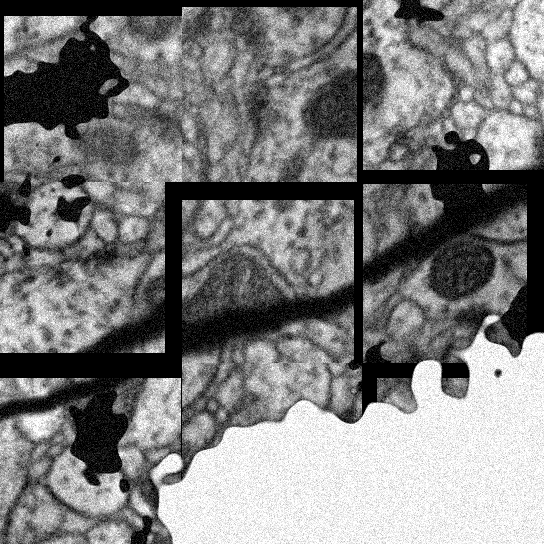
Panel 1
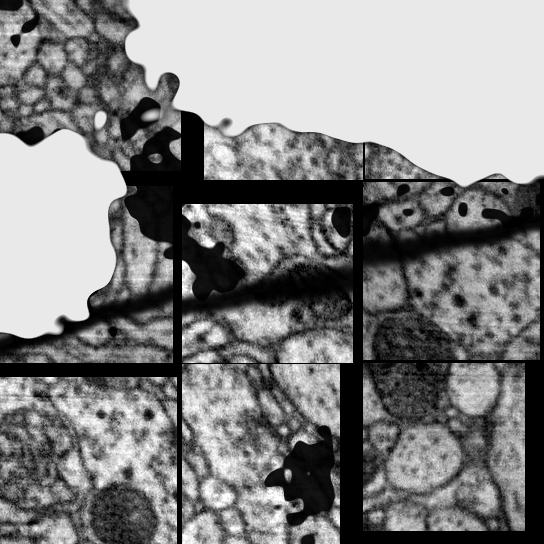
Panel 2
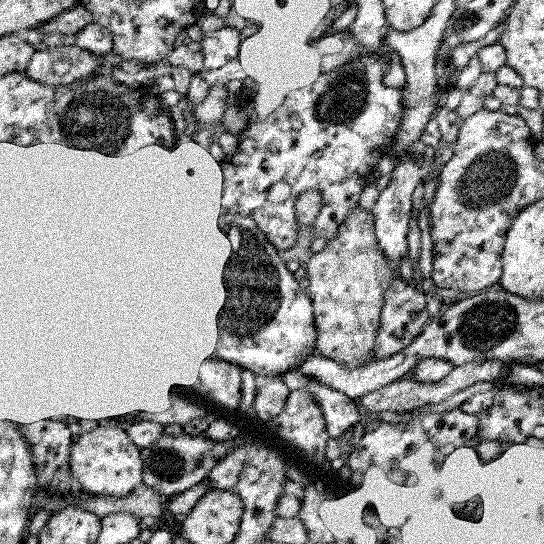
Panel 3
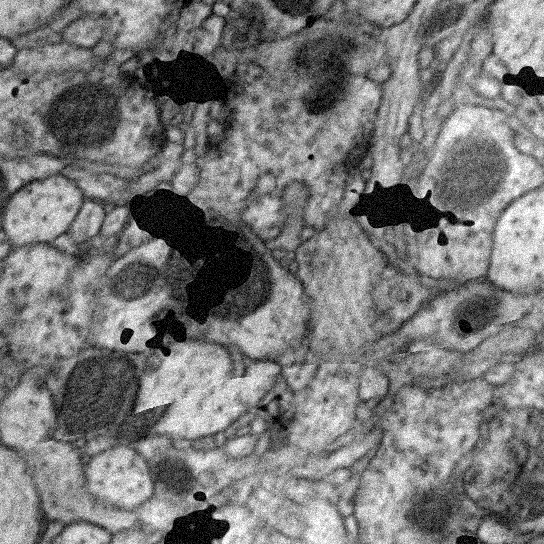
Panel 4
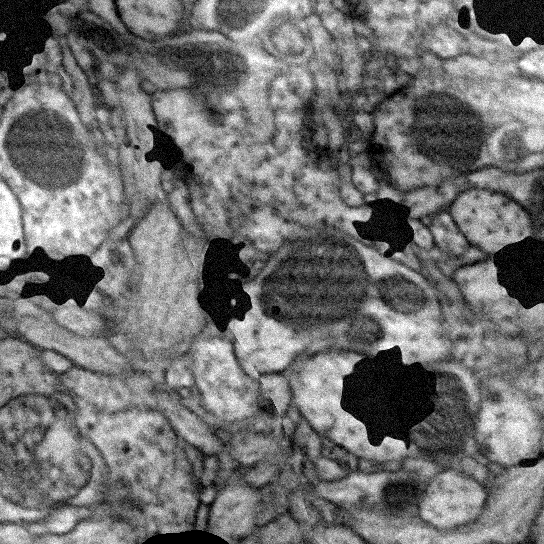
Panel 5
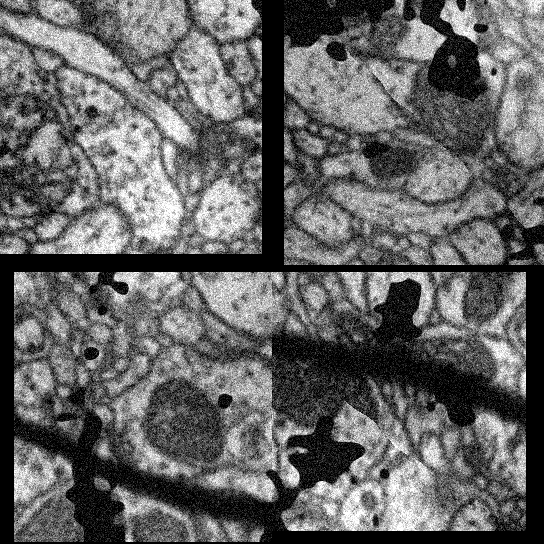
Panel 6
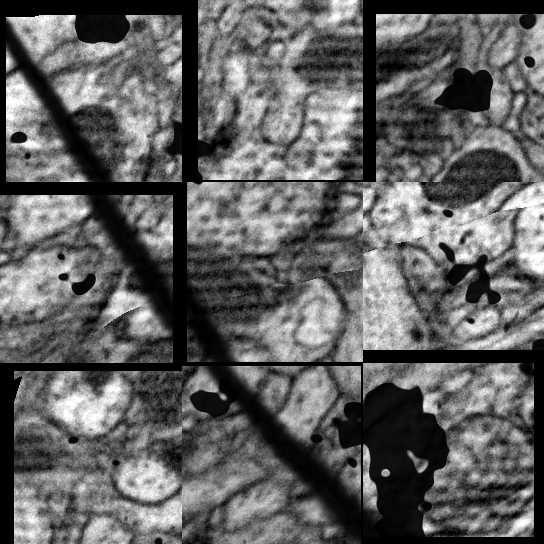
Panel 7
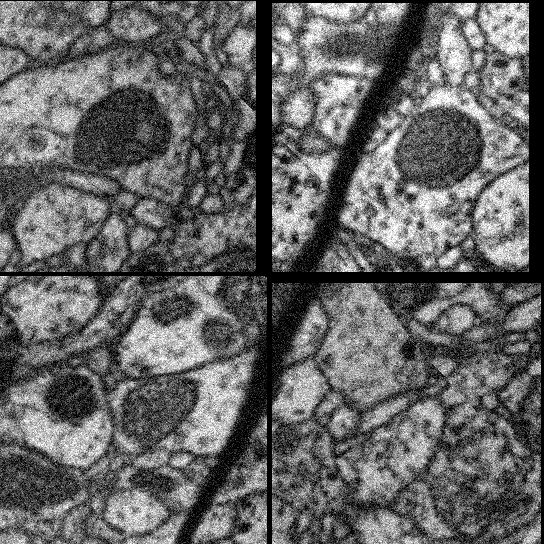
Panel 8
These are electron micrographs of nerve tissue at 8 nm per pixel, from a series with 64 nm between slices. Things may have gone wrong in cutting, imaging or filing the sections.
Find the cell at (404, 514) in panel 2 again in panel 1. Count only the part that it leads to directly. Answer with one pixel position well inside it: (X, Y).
(115, 541)

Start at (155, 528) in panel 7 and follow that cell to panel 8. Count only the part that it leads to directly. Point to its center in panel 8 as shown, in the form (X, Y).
(299, 464)

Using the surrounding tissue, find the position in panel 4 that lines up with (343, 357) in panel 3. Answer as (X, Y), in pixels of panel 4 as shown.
(333, 336)

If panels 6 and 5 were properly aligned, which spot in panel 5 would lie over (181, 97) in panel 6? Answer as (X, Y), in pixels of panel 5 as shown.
(194, 396)

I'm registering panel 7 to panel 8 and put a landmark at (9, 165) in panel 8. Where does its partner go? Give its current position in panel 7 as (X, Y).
(16, 153)

